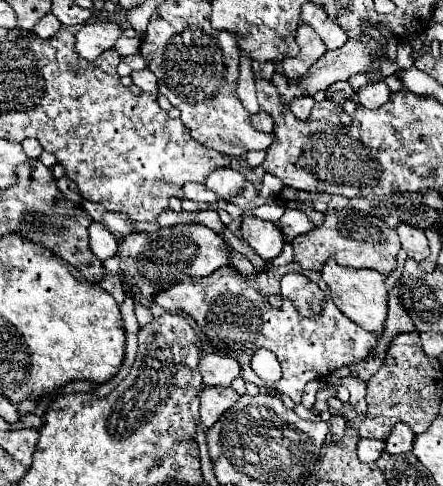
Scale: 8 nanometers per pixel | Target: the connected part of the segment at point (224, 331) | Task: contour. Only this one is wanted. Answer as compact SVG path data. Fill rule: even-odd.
M297 262L271 267L271 272L255 276L241 276L239 272L235 272L235 268L223 266L207 278L187 278L185 282L171 286L167 292L155 296L155 304L165 308L167 312L185 312L187 316L191 316L197 322L197 326L201 326L201 332L207 336L207 340L213 344L215 350L225 352L227 356L239 360L241 378L245 382L275 388L287 394L295 404L301 402L303 388L309 380L325 378L337 368L363 360L369 354L369 350L373 350L377 344L375 334L363 330L361 326L357 326L339 312L339 308L331 300L329 288L321 274L301 268ZM289 272L305 274L323 290L325 306L321 316L303 318L289 302L283 302L283 310L273 308L267 302L269 294L279 294L279 280L283 274ZM259 348L267 348L277 356L281 364L279 382L263 382L251 370L249 366L251 356Z

